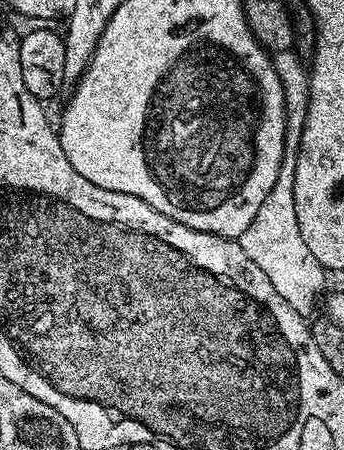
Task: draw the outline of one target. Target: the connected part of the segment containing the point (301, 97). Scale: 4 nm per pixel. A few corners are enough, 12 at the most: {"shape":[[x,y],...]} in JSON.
{"shape":[[298,51],[271,56],[285,102],[281,174],[237,239],[273,290],[306,313],[327,284],[293,206],[309,106]]}

